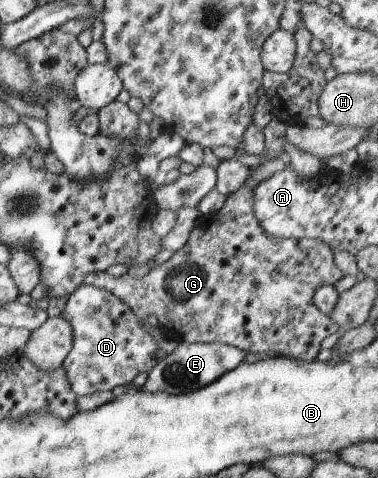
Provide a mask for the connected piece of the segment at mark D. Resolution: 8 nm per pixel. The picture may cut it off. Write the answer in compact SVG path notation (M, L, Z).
M81 284L69 294L61 315L70 323L72 331L71 349L62 361L61 368L65 372L71 391L77 397L98 391L111 391L116 386L129 384L138 374L149 373L164 356L164 351L160 350L153 338L140 327L133 312L125 307L118 297L105 290Z

